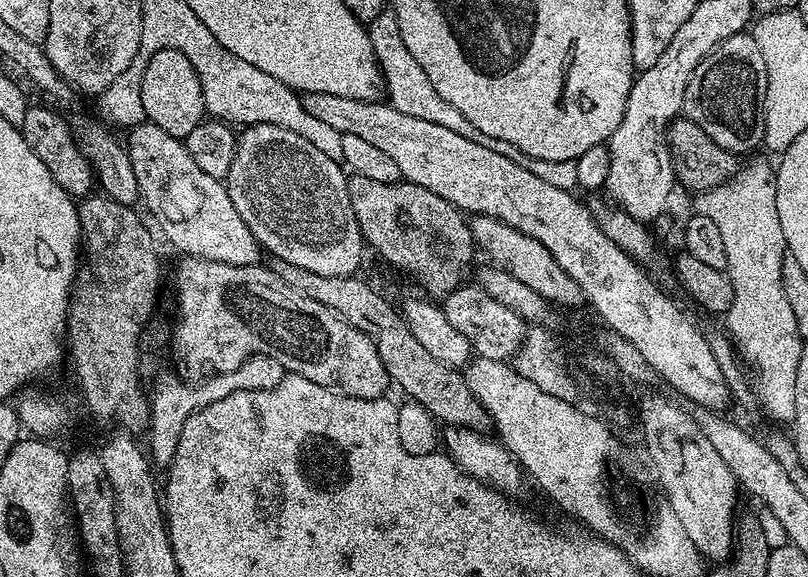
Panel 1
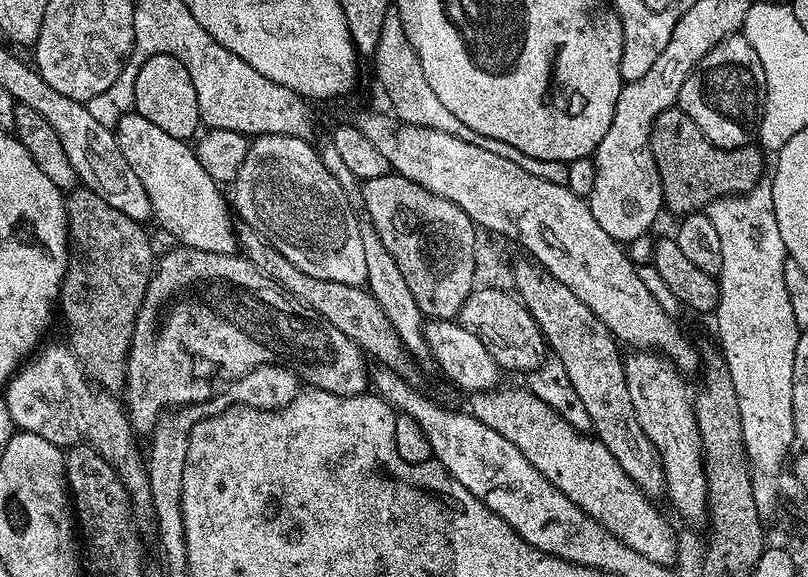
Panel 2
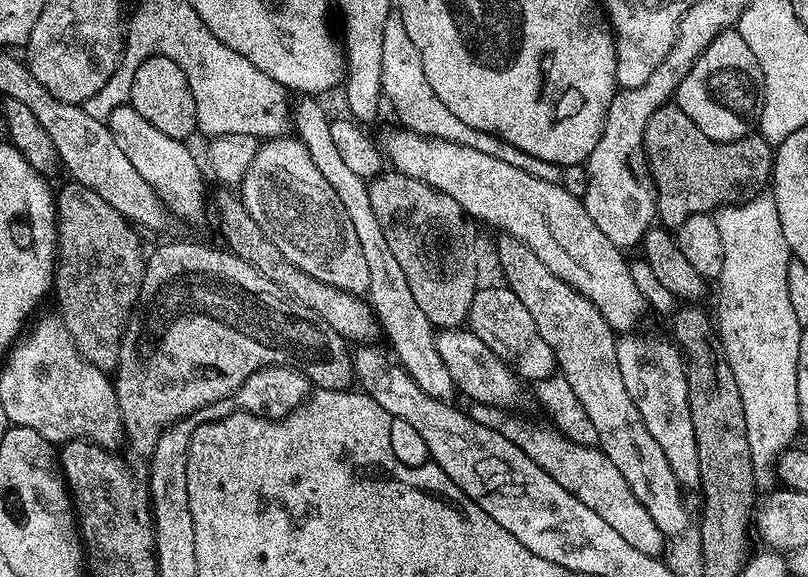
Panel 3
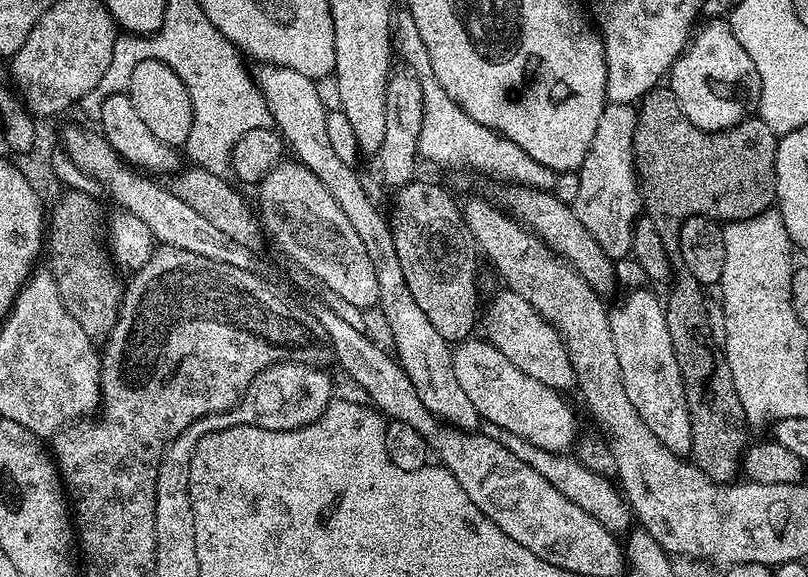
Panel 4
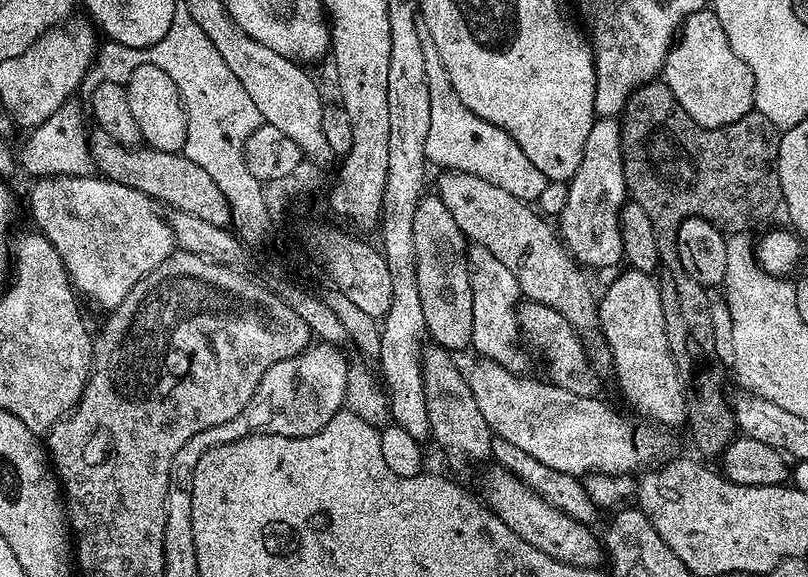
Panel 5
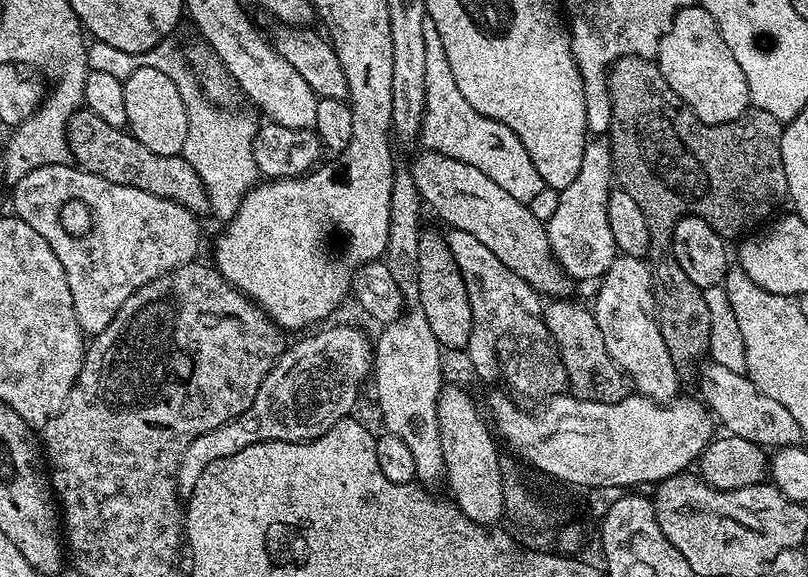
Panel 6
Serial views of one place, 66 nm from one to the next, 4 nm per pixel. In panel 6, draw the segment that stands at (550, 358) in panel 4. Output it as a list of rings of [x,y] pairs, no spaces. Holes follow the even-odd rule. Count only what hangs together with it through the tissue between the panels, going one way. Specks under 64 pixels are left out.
[[[552,298],[544,309],[544,321],[548,333],[556,344],[562,366],[566,366],[568,388],[581,400],[594,402],[622,402],[630,395],[630,381],[626,373],[610,358],[606,342],[602,342],[602,330],[598,330],[596,313],[591,307],[583,308],[570,298]]]

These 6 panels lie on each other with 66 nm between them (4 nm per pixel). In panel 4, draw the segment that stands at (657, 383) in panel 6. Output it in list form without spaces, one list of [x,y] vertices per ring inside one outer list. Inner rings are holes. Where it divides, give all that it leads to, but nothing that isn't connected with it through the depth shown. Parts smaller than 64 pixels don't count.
[[[636,288],[626,293],[624,300],[611,305],[608,317],[610,334],[614,334],[614,351],[618,353],[618,366],[622,370],[622,386],[626,386],[626,398],[630,398],[642,422],[650,426],[650,434],[654,434],[666,450],[675,456],[687,457],[692,450],[690,410],[686,406],[678,358],[674,358],[674,346],[670,346],[670,330],[666,330],[661,297],[644,288]]]

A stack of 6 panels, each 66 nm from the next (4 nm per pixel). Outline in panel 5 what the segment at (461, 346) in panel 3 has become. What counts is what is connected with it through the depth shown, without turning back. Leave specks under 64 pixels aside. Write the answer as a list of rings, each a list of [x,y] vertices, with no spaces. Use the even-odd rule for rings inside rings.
[[[480,358],[475,362],[477,364],[472,369],[467,369],[466,379],[474,394],[474,402],[478,402],[478,410],[482,410],[482,418],[486,418],[493,434],[514,443],[538,463],[575,478],[588,478],[593,474],[627,477],[630,472],[639,473],[673,459],[673,433],[661,425],[651,422],[631,424],[622,413],[615,412],[596,396],[570,394],[570,390],[562,390],[551,382],[543,384],[540,380],[531,380],[528,374],[517,374],[493,360]]]

